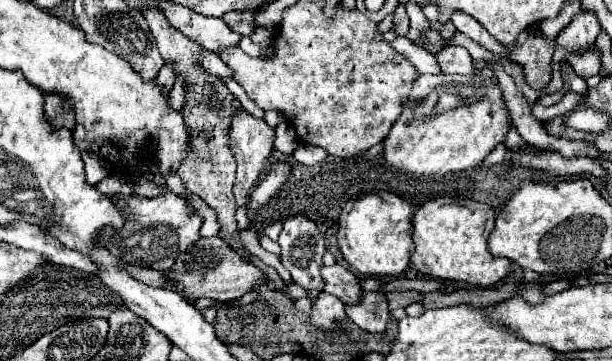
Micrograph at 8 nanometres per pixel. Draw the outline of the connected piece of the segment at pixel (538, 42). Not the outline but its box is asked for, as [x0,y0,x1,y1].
[508,32,556,90]

